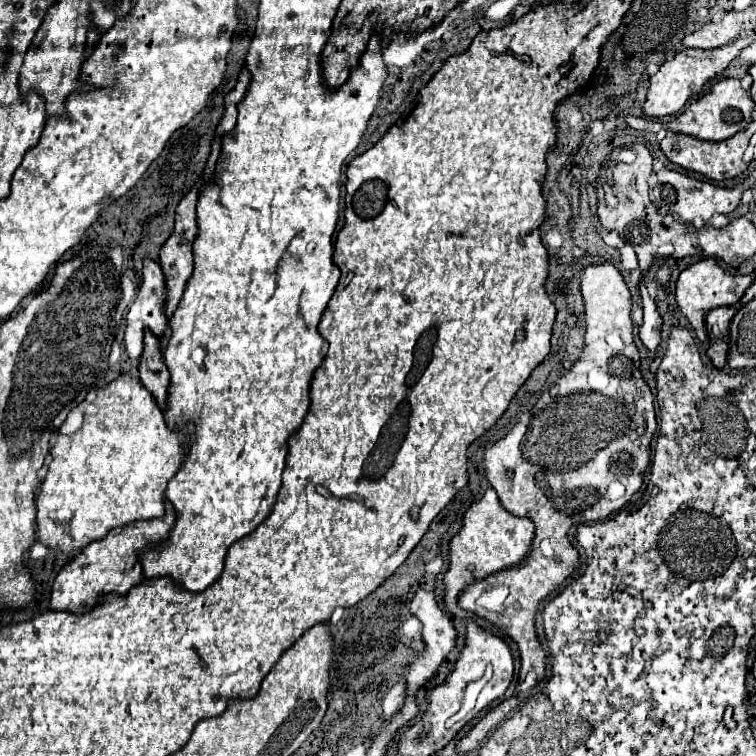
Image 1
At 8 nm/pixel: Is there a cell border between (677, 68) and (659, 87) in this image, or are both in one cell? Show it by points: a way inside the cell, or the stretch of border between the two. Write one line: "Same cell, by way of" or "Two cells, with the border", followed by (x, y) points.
Same cell, by way of (668, 78)

